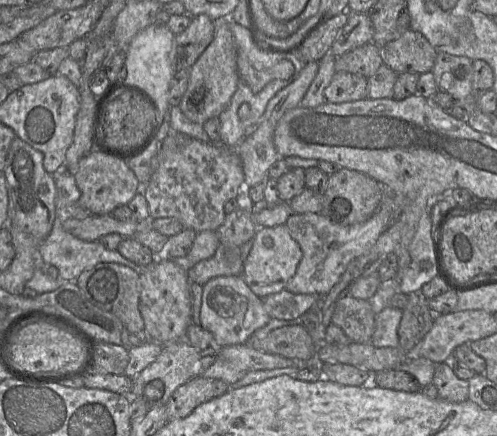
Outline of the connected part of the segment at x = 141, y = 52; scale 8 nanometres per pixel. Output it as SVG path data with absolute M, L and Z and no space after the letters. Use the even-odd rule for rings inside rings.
M151 24L133 37L126 50L127 77L125 82L130 86L140 88L154 101L158 122L162 121L166 111L171 112L168 94L171 80L176 73L171 63L174 38L175 35L167 26Z

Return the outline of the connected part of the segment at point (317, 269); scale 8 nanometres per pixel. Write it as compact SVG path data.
M378 208L367 221L355 225L343 226L337 224L322 213L292 214L285 225L302 250L302 259L285 289L295 294L315 294L319 296L326 295L340 280L349 263L369 251L380 235L389 227L388 213L378 213Z

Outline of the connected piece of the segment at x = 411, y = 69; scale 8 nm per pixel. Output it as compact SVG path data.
M412 29L382 48L383 63L397 74L430 72L437 55L426 37Z

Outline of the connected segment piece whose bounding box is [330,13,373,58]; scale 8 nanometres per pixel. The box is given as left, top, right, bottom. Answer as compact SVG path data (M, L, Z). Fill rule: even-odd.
M350 13L330 52L337 57L361 47L373 38L373 25L367 13Z

